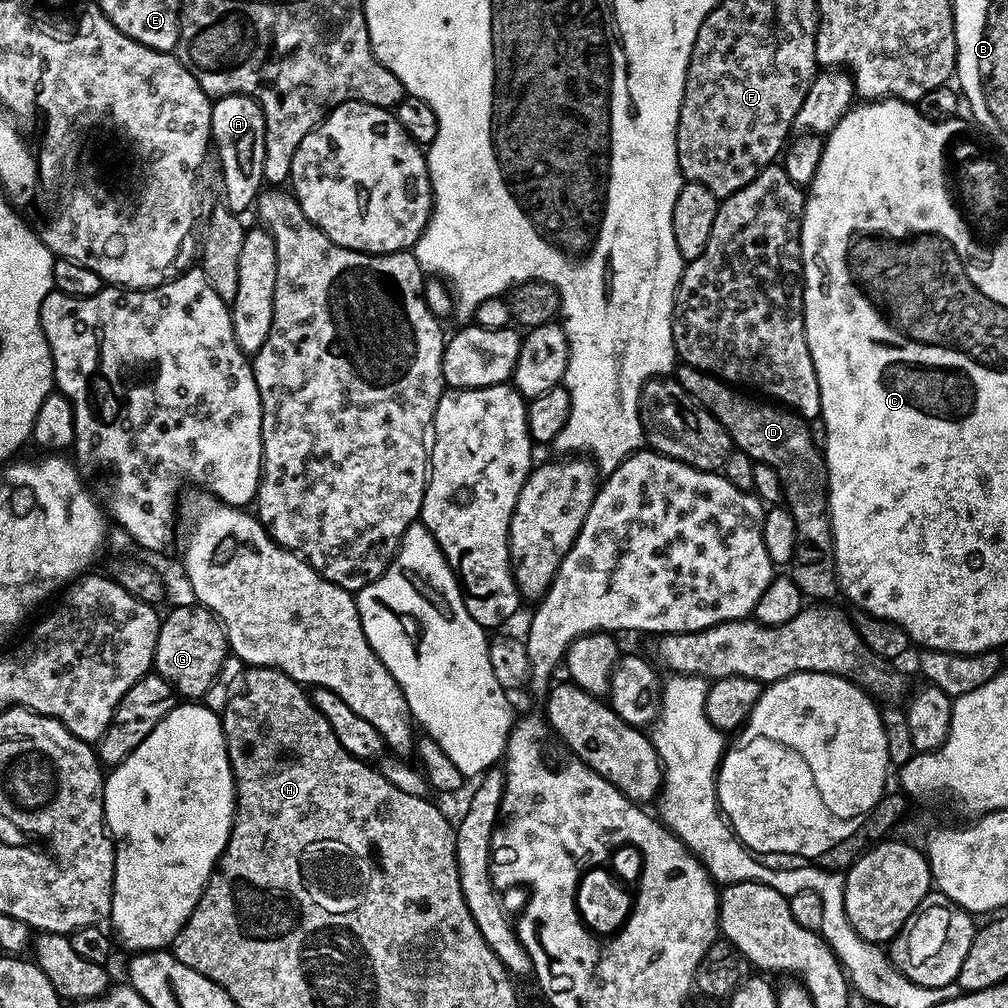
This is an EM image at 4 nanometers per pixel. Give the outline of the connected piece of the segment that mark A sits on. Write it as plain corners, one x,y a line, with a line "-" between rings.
221,96
212,105
212,139
214,156
220,159
220,176
224,179
223,203
237,214
255,205
256,197
265,187
264,115
260,103
252,96

